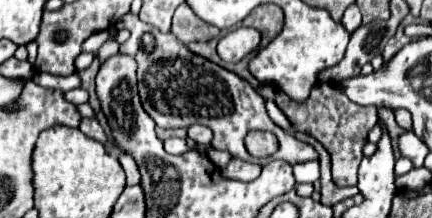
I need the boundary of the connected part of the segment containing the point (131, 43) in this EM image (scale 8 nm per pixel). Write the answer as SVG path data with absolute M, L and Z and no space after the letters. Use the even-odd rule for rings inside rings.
M125 16L125 28L131 30L131 36L121 44L123 54L135 58L137 62L137 88L145 112L155 120L159 128L187 128L191 124L203 124L213 130L211 146L217 150L227 150L233 158L265 164L265 160L253 158L243 144L243 138L249 130L267 130L279 138L277 158L289 164L317 160L317 152L297 140L291 132L279 128L265 110L265 100L249 86L241 76L187 52L185 44L179 42L173 34L161 34L155 26L147 26L137 16Z

